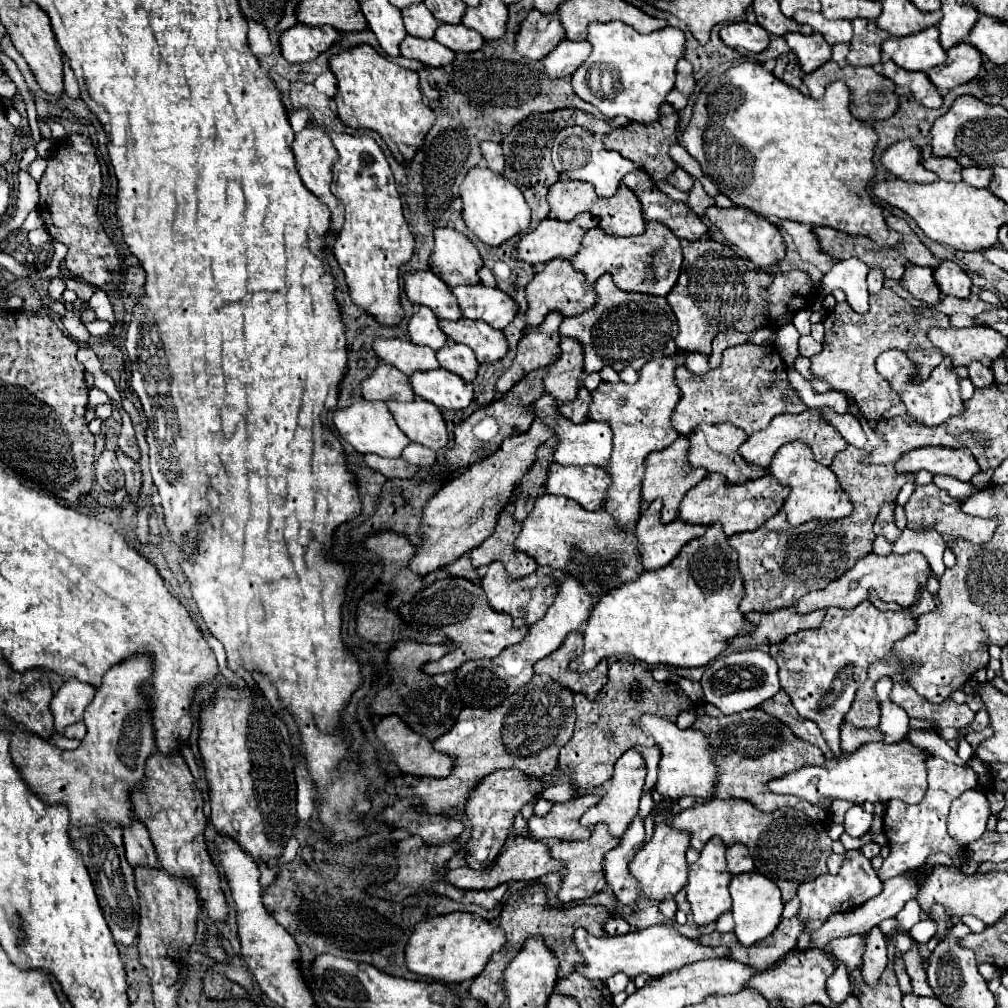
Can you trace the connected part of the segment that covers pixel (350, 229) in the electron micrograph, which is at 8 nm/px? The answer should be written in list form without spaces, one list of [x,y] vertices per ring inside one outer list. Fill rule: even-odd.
[[[330,133],[334,147],[340,153],[332,173],[332,193],[346,207],[344,227],[332,247],[336,261],[346,273],[346,283],[352,301],[372,315],[380,325],[394,327],[404,319],[400,305],[400,267],[406,265],[414,251],[414,237],[402,215],[400,195],[390,171],[390,165],[368,135],[354,137],[344,133]]]

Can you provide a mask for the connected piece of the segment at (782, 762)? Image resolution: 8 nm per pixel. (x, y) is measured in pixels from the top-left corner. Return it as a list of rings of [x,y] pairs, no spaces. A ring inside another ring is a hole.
[[[702,705],[698,707],[698,719],[692,729],[702,731],[712,745],[714,761],[718,767],[718,783],[716,783],[714,797],[746,799],[754,803],[760,811],[776,811],[782,807],[792,807],[806,813],[810,819],[828,821],[832,801],[824,801],[822,805],[812,805],[810,801],[788,797],[788,795],[776,795],[768,789],[768,781],[772,781],[772,777],[794,773],[806,765],[826,763],[826,757],[822,755],[820,749],[816,749],[816,745],[798,741],[792,735],[792,731],[784,723],[780,723],[776,717],[770,717],[762,709],[750,709],[744,713],[724,715],[714,705]]]

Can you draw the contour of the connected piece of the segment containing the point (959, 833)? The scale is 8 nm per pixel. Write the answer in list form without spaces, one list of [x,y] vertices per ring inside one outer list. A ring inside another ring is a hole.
[[[972,789],[952,801],[952,809],[948,813],[948,833],[954,841],[960,841],[960,845],[968,845],[984,835],[988,817],[990,805],[986,795]]]

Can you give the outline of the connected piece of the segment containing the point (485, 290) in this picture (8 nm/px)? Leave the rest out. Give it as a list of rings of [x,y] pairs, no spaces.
[[[454,287],[452,293],[460,303],[462,317],[486,321],[490,327],[500,331],[506,329],[518,313],[518,303],[496,287]]]

